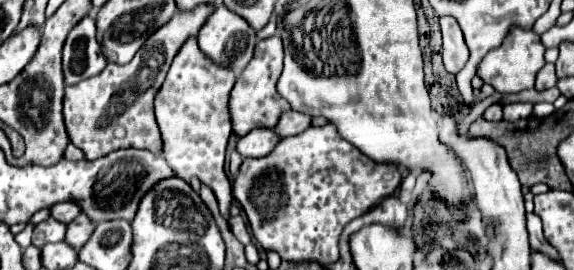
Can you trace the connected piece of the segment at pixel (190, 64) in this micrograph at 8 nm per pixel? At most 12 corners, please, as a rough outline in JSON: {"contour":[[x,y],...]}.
{"contour":[[195,38],[155,96],[163,156],[229,220],[231,70]]}

